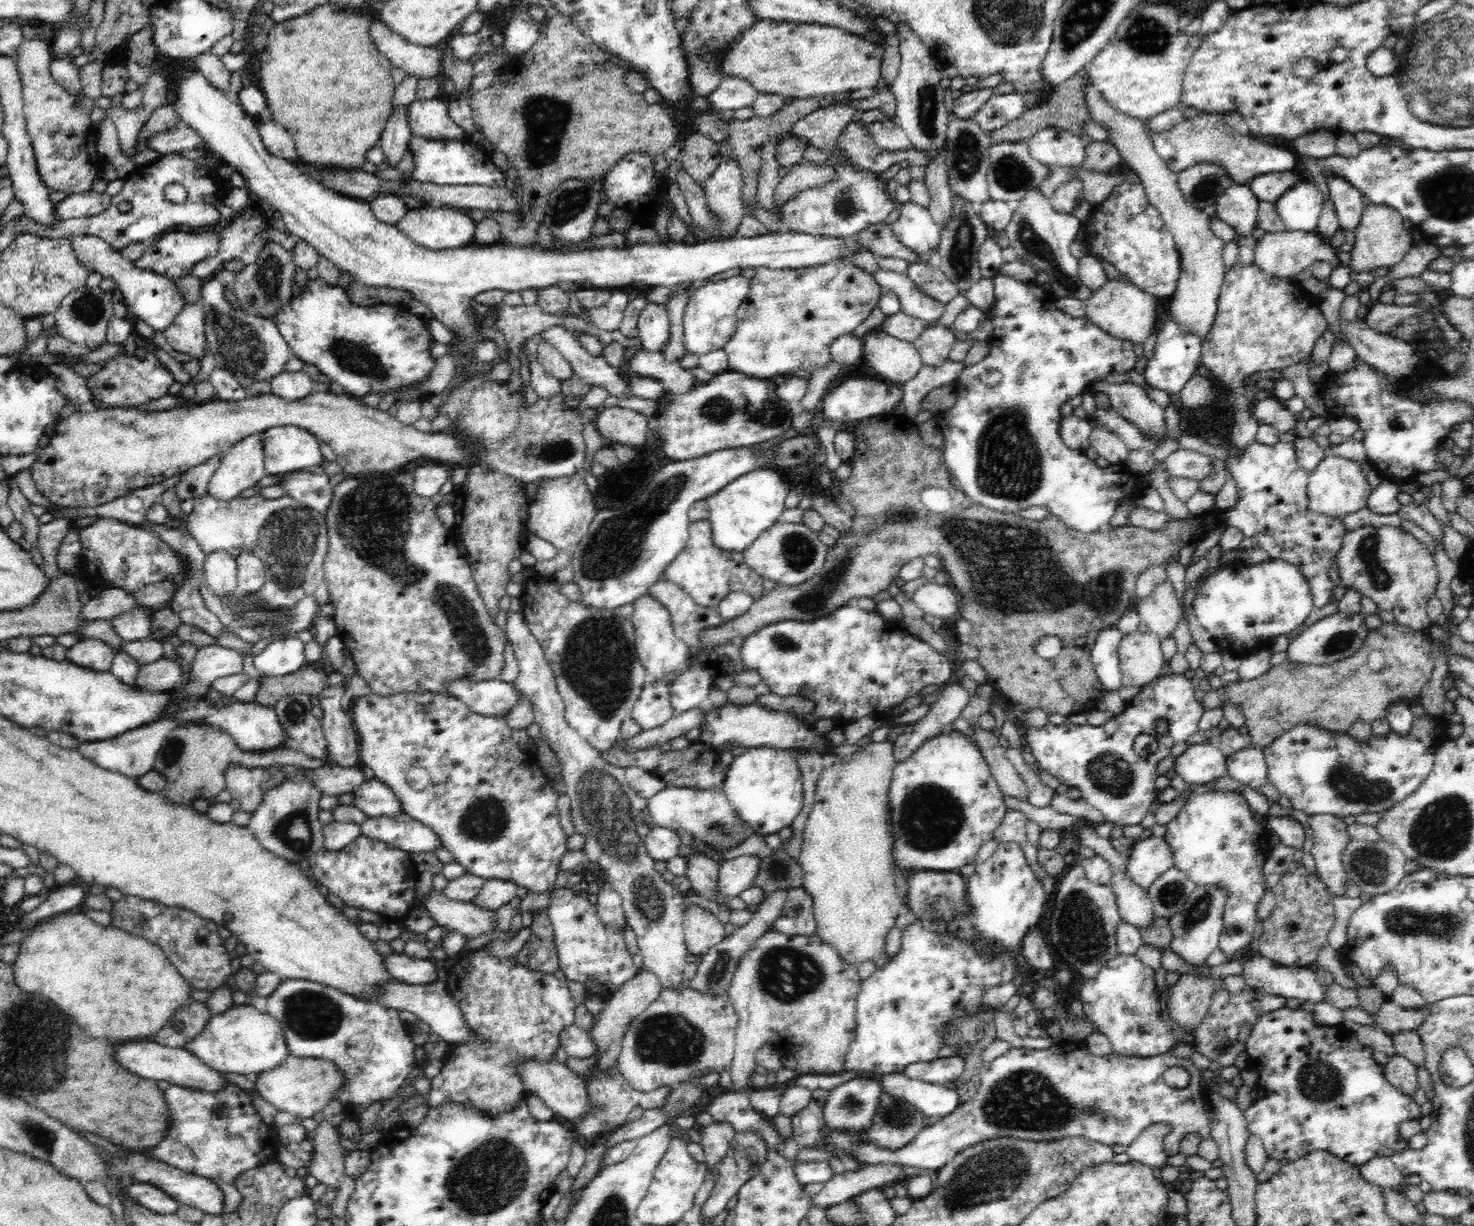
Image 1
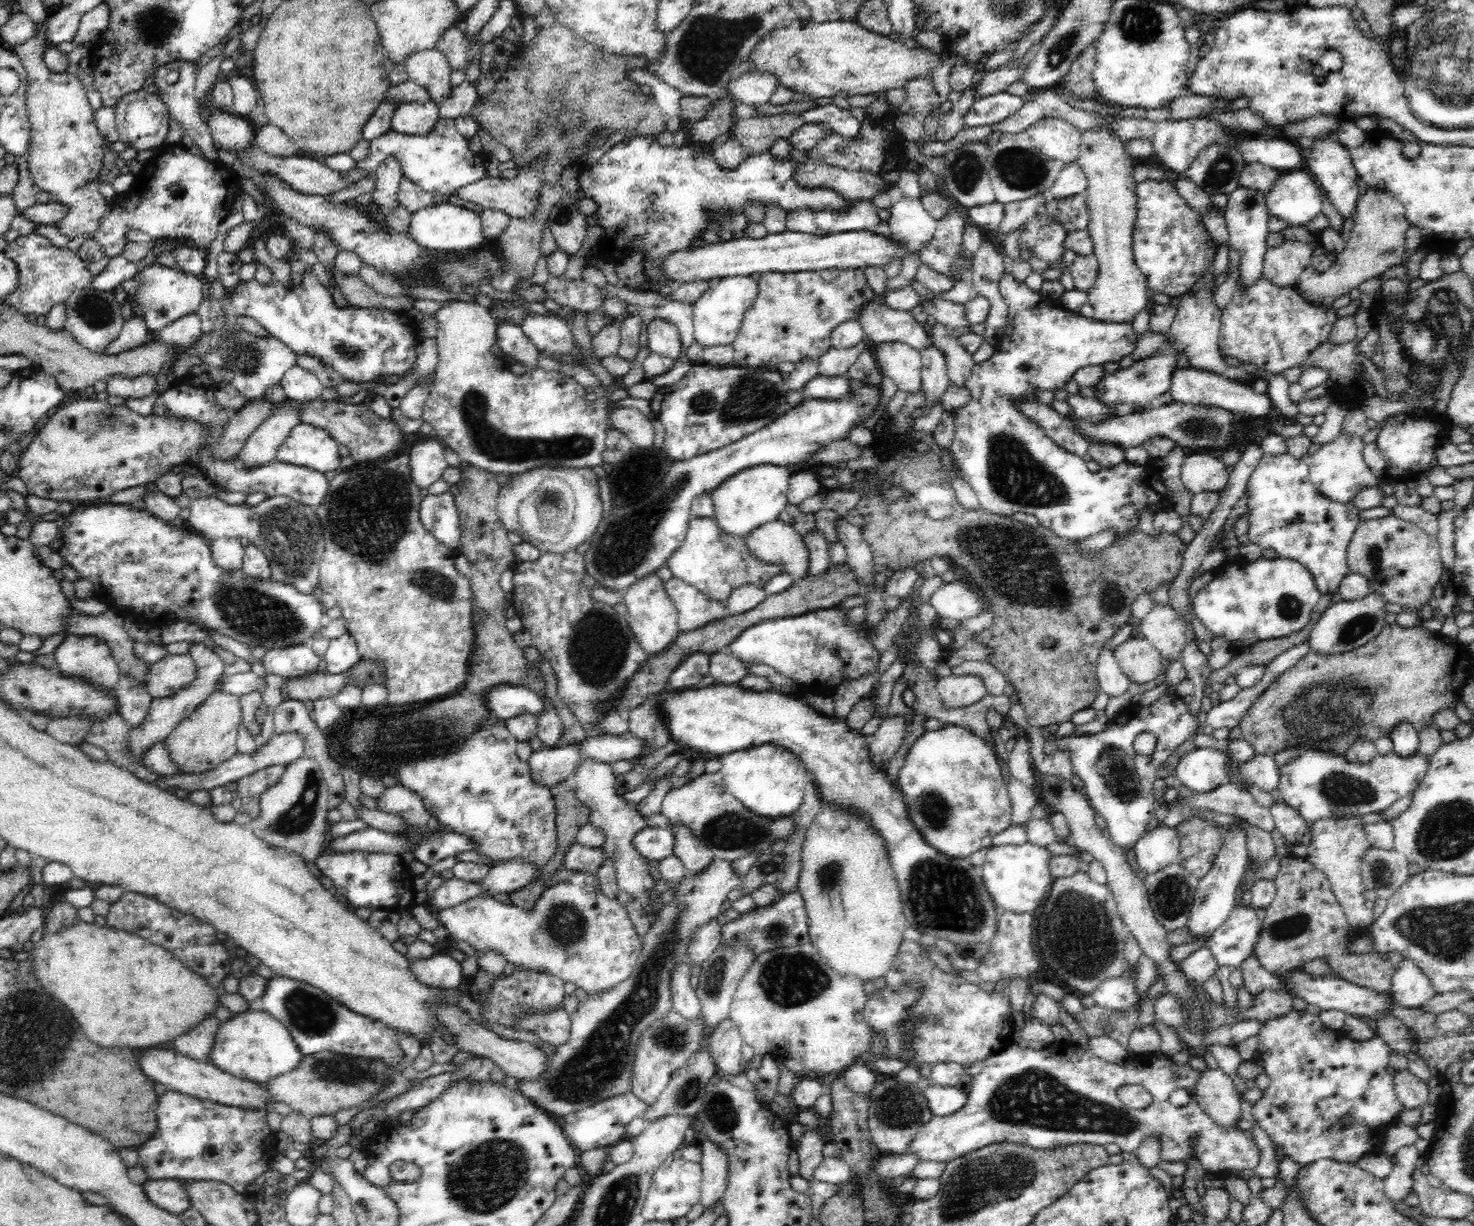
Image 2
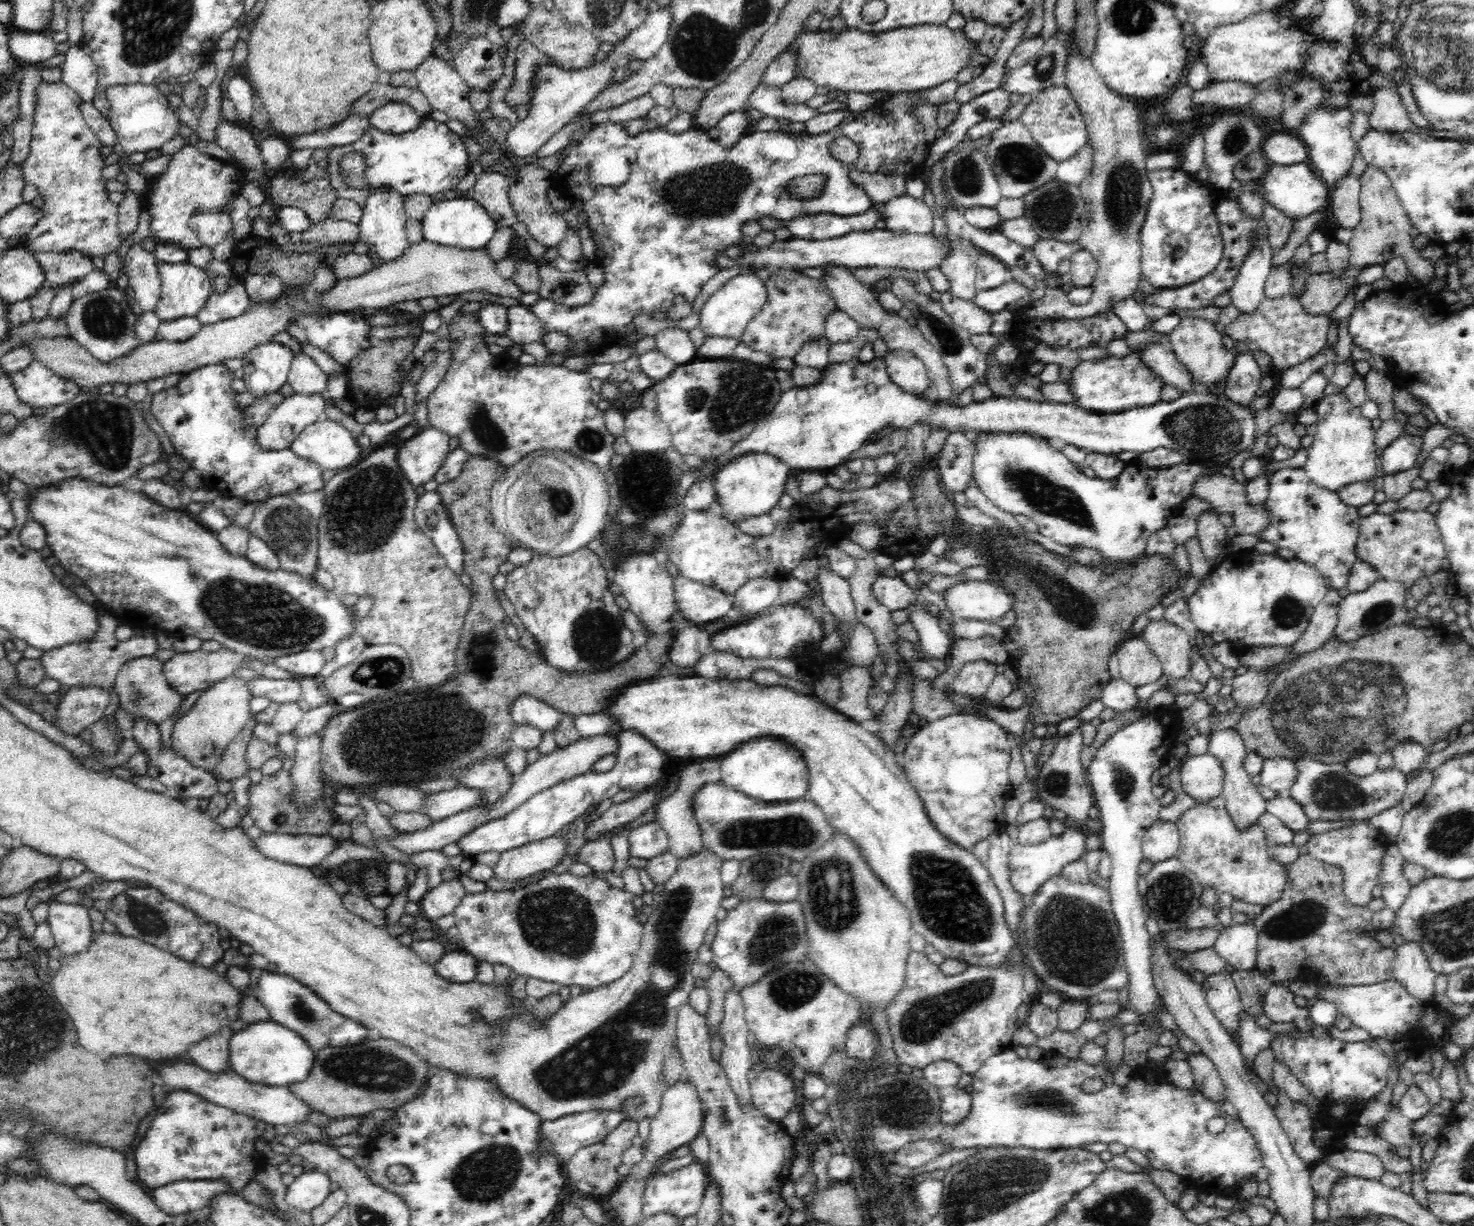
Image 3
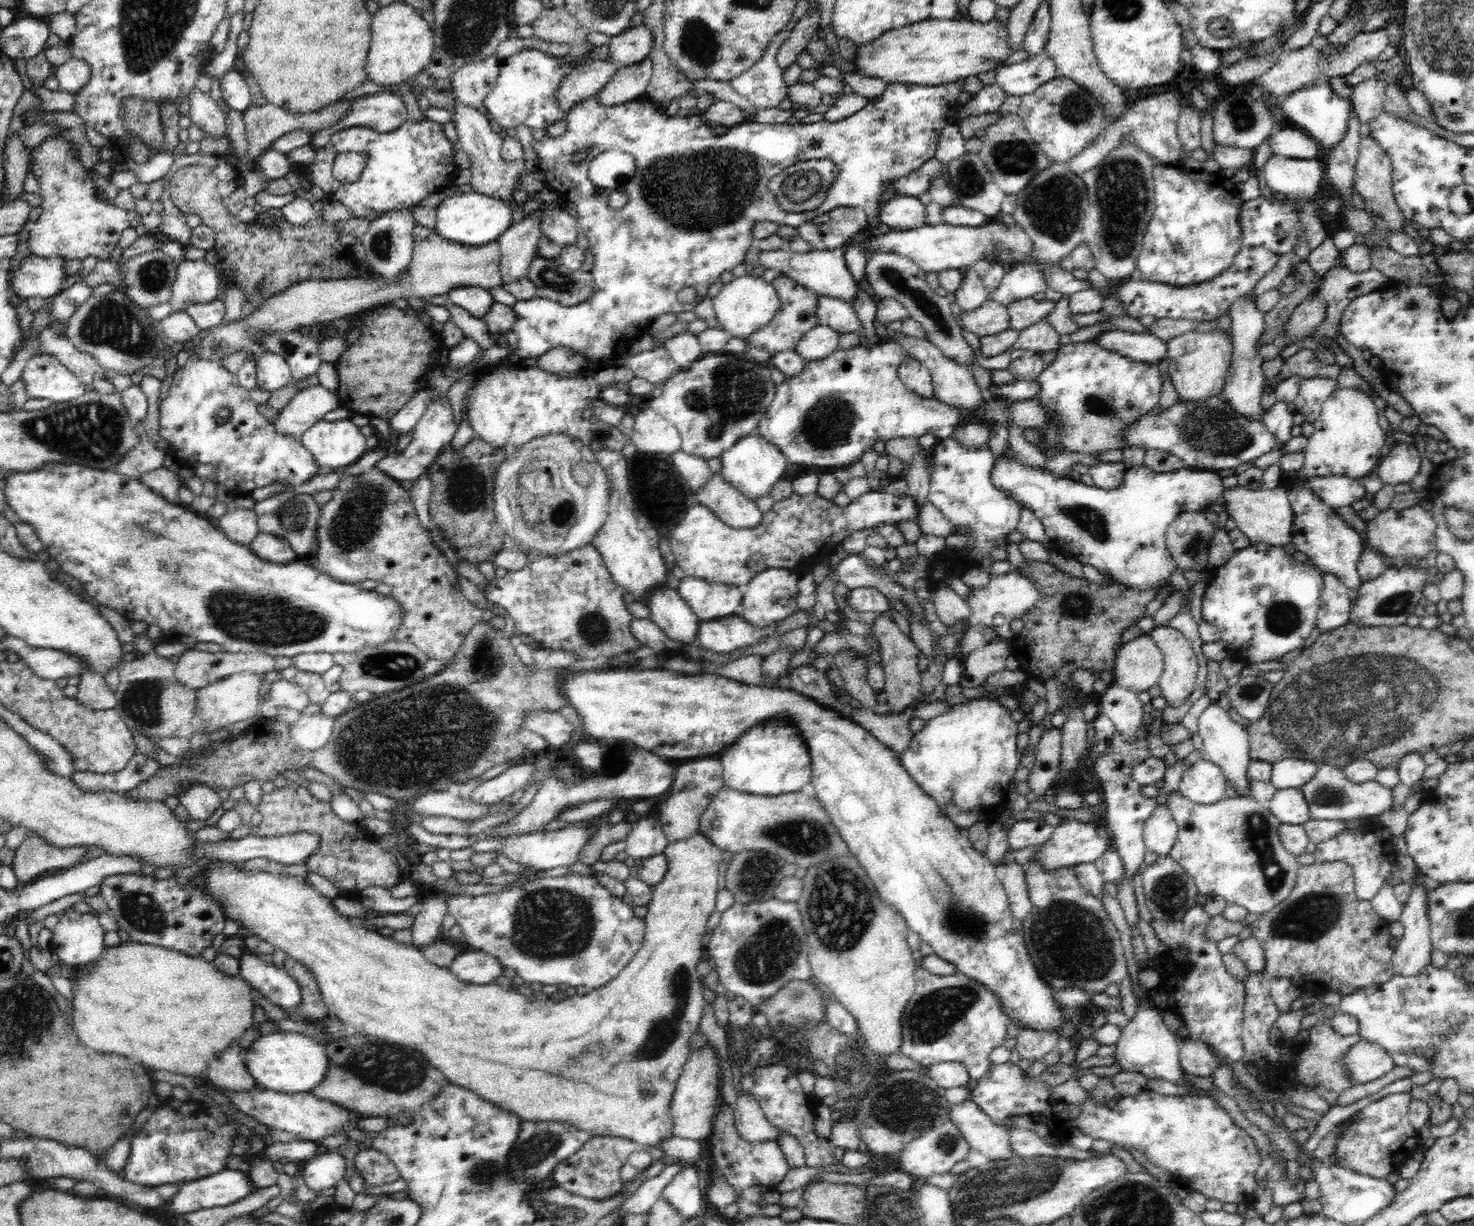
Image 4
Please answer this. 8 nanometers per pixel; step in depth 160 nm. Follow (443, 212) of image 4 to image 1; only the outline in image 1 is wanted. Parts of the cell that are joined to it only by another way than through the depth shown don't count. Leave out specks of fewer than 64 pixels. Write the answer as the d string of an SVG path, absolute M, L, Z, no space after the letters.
M427 205L418 209L409 209L406 216L396 224L406 237L418 246L430 250L448 250L474 244L476 225L468 213L461 212L459 209L436 208Z

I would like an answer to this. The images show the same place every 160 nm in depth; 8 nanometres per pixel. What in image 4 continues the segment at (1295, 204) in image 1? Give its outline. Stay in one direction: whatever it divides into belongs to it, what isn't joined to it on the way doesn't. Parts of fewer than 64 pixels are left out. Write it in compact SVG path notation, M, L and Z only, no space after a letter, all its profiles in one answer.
M1272 155L1264 165L1264 178L1278 197L1315 199L1324 178L1321 158L1302 160Z

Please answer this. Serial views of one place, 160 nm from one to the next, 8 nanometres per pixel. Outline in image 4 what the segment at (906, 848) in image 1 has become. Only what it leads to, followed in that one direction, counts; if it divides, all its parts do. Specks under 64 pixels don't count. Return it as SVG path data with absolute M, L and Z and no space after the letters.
M992 696L973 698L952 705L940 716L927 720L924 728L914 733L910 746L902 752L901 763L914 783L937 803L940 811L959 829L967 831L970 826L976 826L976 822L989 825L1004 810L1008 784L1021 762L1017 747L1018 734L1018 722L1012 718L1008 707Z

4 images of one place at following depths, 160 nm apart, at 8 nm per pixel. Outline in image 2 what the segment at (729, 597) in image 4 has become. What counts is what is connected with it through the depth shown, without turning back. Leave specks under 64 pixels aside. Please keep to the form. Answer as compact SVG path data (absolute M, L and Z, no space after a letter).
M672 578L664 589L676 607L679 631L690 632L728 615L723 601L706 597L686 582Z

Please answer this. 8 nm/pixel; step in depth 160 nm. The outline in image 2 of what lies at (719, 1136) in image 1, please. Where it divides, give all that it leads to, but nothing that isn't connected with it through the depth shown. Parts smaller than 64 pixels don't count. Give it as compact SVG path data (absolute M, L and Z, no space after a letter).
M711 1140L699 1142L703 1155L700 1160L703 1170L699 1203L708 1210L725 1193L728 1182L728 1157L725 1150Z

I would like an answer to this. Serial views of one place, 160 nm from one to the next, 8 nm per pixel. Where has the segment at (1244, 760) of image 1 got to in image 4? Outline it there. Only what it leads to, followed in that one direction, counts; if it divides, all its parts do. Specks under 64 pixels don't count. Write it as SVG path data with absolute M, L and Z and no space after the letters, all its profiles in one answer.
M1297 758L1272 762L1272 785L1277 790L1301 788L1314 778L1318 766L1318 763Z

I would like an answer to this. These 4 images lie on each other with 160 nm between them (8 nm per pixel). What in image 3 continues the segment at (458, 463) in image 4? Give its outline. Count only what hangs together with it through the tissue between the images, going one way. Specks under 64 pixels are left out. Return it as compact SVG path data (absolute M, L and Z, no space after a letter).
M469 455L462 472L448 482L439 483L436 492L448 513L452 526L459 534L463 546L464 572L472 579L472 604L459 636L455 658L456 674L437 687L414 690L380 699L368 699L360 707L341 710L325 726L321 744L320 768L330 777L331 783L342 787L362 787L380 784L410 785L421 780L449 777L456 770L470 766L472 762L486 758L500 758L512 748L512 730L515 722L511 715L512 702L520 695L527 694L548 703L561 713L570 715L596 714L605 712L609 698L636 680L646 680L663 673L662 665L669 660L669 650L673 636L666 629L649 635L647 642L636 649L625 661L615 664L611 669L587 673L568 673L550 666L536 653L512 641L506 635L504 609L494 595L493 579L498 567L507 561L512 548L512 539L497 530L491 513L491 488L503 469L498 461L482 455Z

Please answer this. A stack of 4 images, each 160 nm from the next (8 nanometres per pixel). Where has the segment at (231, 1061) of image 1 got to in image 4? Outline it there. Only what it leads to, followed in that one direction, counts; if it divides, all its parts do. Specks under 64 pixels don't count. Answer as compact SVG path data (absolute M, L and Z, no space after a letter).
M286 1031L261 1034L247 1049L245 1066L258 1087L284 1094L308 1092L318 1086L329 1066L325 1044L308 1035Z

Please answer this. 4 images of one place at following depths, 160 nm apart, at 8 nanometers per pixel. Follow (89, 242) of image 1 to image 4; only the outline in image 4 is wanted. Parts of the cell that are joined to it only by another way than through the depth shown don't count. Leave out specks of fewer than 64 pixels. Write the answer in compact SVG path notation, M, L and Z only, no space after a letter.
M206 259L180 261L169 300L173 313L185 311L190 304L217 303L221 284L220 274Z

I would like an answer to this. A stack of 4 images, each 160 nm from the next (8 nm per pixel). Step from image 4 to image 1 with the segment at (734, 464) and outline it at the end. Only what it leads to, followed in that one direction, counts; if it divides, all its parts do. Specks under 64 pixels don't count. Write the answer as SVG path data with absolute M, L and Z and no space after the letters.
M772 466L753 470L706 498L709 514L707 519L710 521L712 541L716 547L743 552L760 534L780 520L787 509L785 498L790 484L775 469Z

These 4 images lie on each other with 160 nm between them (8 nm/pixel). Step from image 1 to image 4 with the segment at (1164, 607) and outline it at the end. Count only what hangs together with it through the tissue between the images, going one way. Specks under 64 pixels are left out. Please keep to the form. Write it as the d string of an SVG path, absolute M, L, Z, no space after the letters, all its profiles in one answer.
M1168 624L1155 626L1148 634L1163 652L1163 673L1159 676L1160 705L1179 706L1194 692L1198 658L1184 634Z

